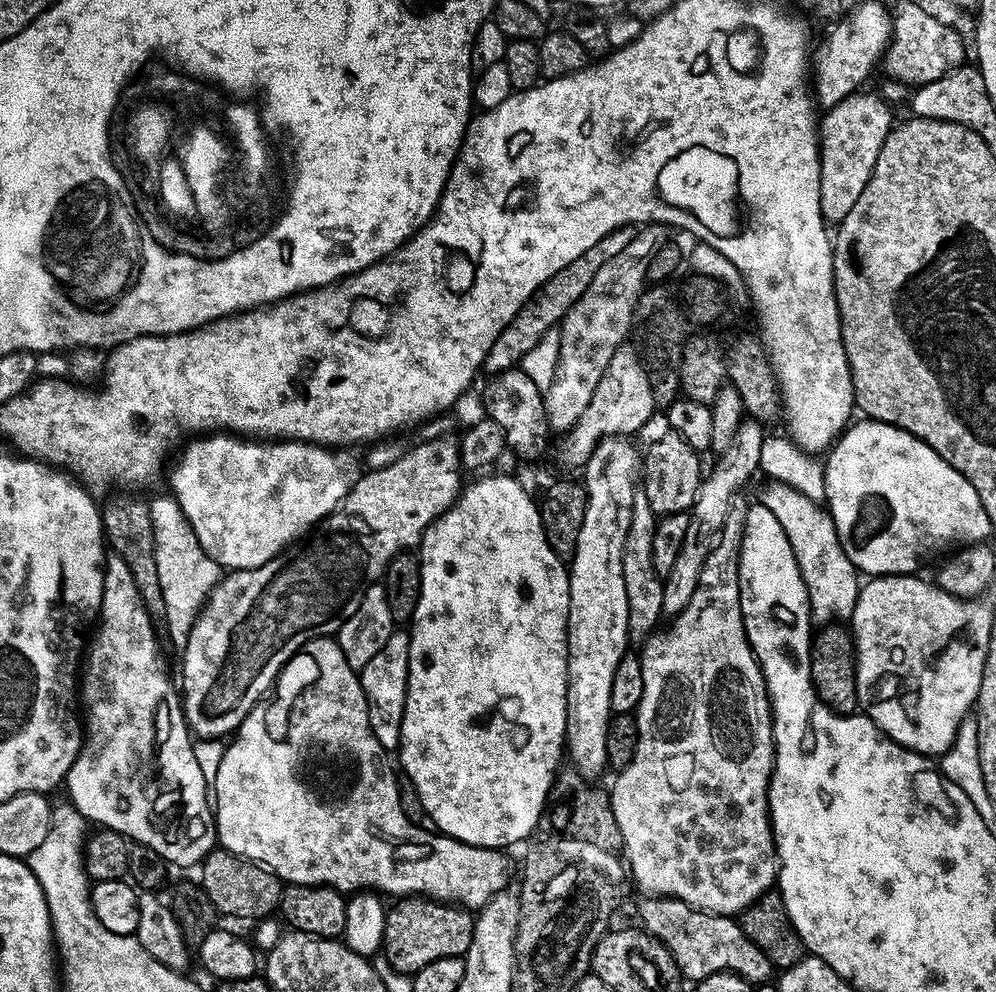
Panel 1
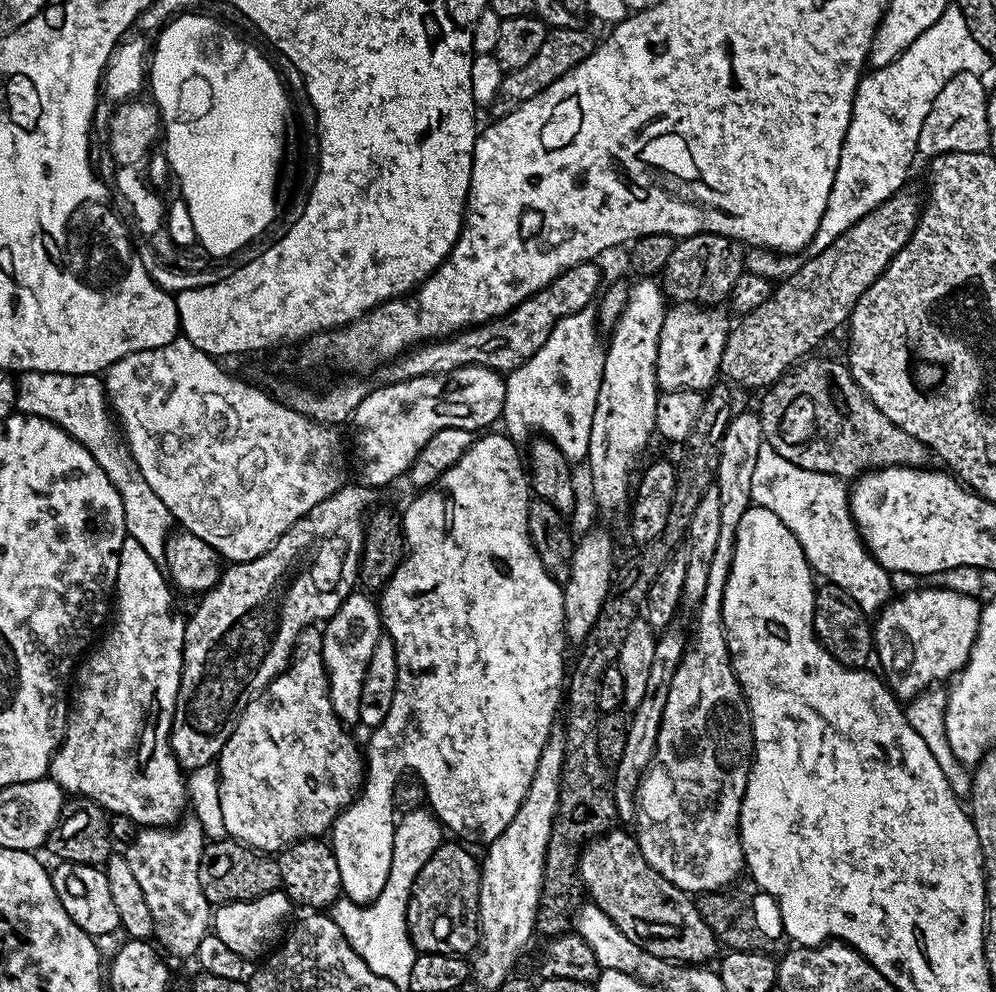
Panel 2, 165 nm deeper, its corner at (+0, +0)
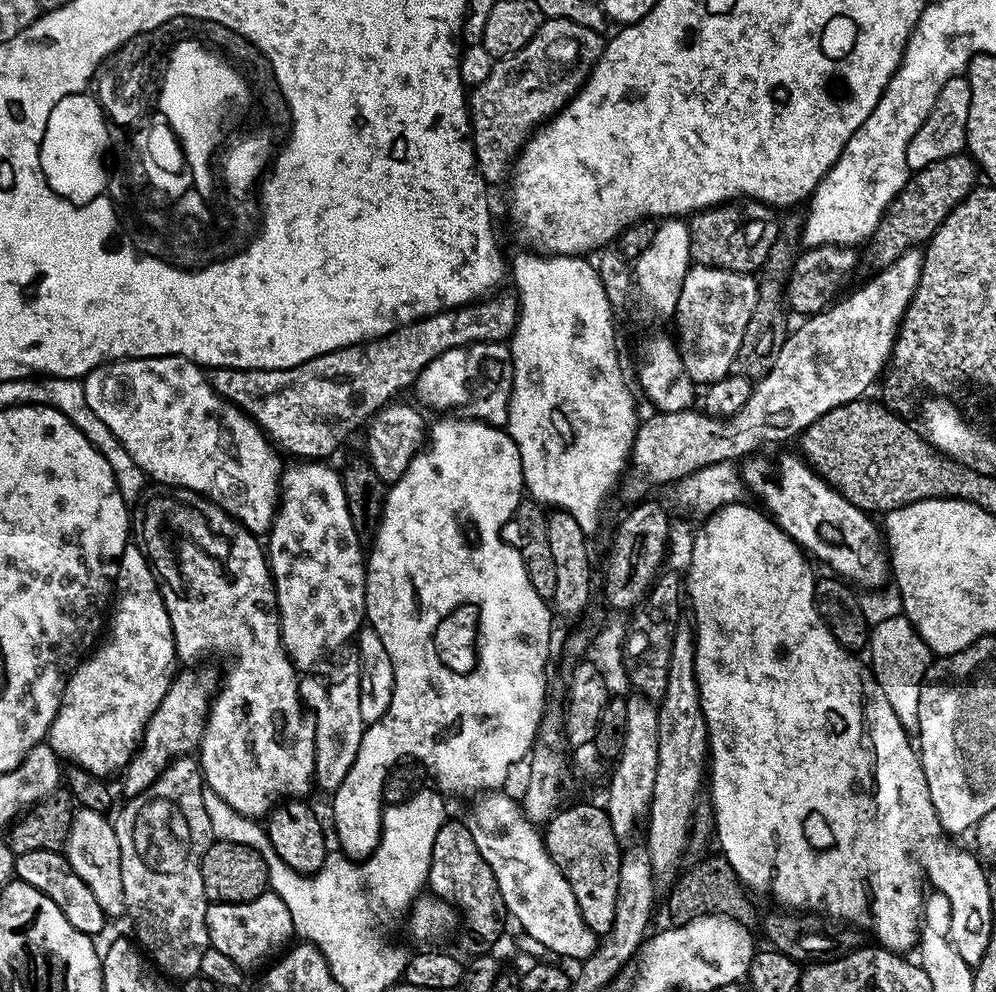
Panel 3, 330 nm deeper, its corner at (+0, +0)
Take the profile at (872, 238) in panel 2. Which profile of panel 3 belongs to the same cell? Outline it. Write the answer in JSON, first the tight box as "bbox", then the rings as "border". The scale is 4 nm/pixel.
{"bbox":[870,154,978,268],"border":[[[968,154],[942,158],[930,166],[915,169],[909,175],[904,188],[890,202],[880,224],[872,232],[870,245],[872,244],[875,267],[886,268],[910,248],[927,245],[938,226],[942,226],[942,222],[948,217],[949,211],[957,208],[973,188],[977,187],[976,176],[978,177],[978,165]]]}

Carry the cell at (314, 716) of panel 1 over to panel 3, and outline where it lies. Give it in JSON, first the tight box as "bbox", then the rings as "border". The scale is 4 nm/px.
{"bbox":[139,486,316,818],"border":[[[160,486],[155,489],[157,492],[152,492],[143,497],[142,505],[144,504],[144,509],[140,512],[140,540],[139,543],[144,549],[144,555],[148,557],[148,564],[152,567],[152,573],[156,579],[156,584],[160,587],[160,593],[162,594],[162,602],[166,606],[166,614],[170,614],[170,626],[172,627],[172,633],[174,634],[174,642],[176,643],[176,655],[181,661],[184,660],[200,660],[203,656],[229,656],[232,659],[232,665],[228,668],[228,677],[223,677],[222,687],[217,691],[209,709],[208,709],[208,725],[204,728],[204,736],[200,740],[200,746],[198,749],[198,763],[200,766],[201,773],[204,778],[204,782],[207,788],[214,790],[214,794],[218,794],[218,798],[222,798],[222,802],[227,802],[228,805],[234,806],[234,810],[238,810],[243,816],[251,816],[253,818],[264,818],[267,817],[268,813],[276,807],[277,804],[289,799],[289,798],[304,798],[309,794],[308,791],[313,791],[314,781],[316,775],[314,774],[314,734],[316,733],[316,725],[311,719],[306,715],[305,705],[302,703],[302,692],[300,696],[300,684],[296,681],[296,676],[298,676],[297,668],[292,665],[292,659],[286,654],[284,649],[284,643],[280,637],[280,614],[276,610],[276,592],[272,587],[272,574],[268,566],[268,557],[266,555],[265,549],[262,547],[253,533],[247,532],[238,521],[236,521],[230,514],[226,514],[222,511],[217,504],[213,504],[212,501],[204,499],[204,497],[199,496],[196,492],[191,492],[189,488],[174,488],[171,486]]]}

